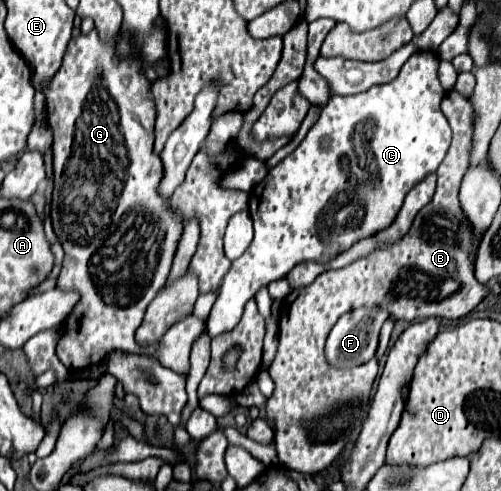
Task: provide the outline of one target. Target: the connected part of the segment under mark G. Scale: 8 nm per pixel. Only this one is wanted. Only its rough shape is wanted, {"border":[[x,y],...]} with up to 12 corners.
{"border":[[117,35],[73,37],[47,87],[57,357],[187,377],[192,314],[135,332],[183,223],[159,195],[151,83]]}

